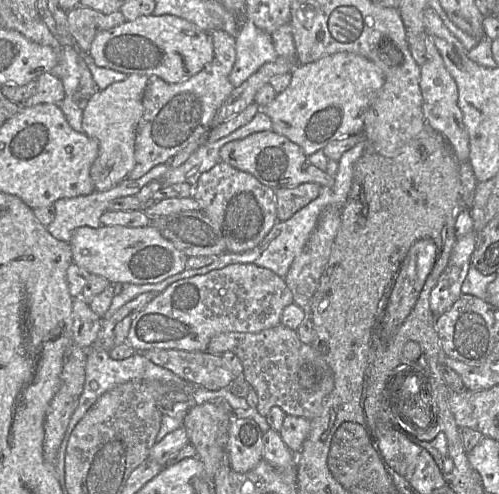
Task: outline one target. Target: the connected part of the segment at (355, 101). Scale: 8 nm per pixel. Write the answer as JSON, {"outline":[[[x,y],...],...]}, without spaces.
{"outline":[[[339,52],[309,64],[297,65],[291,75],[289,86],[261,110],[270,117],[272,131],[296,143],[307,156],[323,149],[331,141],[363,132],[364,113],[385,82],[383,72],[372,61],[349,52]]]}

